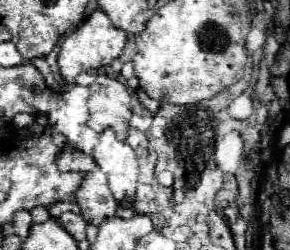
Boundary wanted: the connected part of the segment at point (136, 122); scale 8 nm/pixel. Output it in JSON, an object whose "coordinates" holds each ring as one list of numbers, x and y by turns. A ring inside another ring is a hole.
{"coordinates":[[151,113,152,117,150,119,145,119,142,116,133,115,130,120,130,129,137,129,139,133,143,133,146,138,149,140,149,129,151,129,151,125,155,123,155,115,157,113]]}

